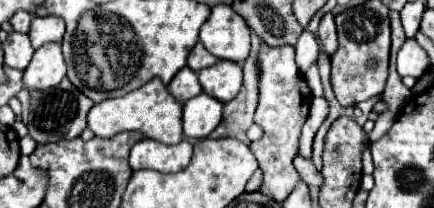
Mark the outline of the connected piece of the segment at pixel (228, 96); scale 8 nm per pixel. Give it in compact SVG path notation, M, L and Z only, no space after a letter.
M218 61L198 73L202 89L214 99L228 103L242 89L242 67L232 61Z

